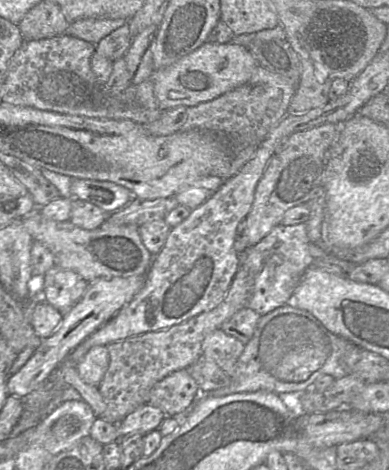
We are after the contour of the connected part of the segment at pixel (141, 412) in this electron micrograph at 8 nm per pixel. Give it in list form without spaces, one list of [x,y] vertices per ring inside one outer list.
[[[146,404],[128,414],[117,426],[120,438],[143,435],[158,429],[165,414],[157,407]]]

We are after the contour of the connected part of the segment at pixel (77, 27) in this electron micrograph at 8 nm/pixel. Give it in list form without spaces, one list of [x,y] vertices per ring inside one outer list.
[[[85,18],[69,23],[66,34],[97,44],[103,37],[128,24],[126,19]]]

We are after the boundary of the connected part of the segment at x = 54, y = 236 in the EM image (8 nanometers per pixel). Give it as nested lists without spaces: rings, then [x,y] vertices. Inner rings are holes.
[[[37,207],[19,220],[34,242],[44,244],[54,256],[55,266],[80,275],[88,284],[99,279],[145,275],[152,264],[152,255],[144,247],[136,225],[113,225],[106,220],[92,230],[75,226],[69,220],[58,222],[47,219]]]

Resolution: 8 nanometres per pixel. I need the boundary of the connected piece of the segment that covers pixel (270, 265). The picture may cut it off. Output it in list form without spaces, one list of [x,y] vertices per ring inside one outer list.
[[[305,223],[278,225],[254,247],[261,253],[263,264],[254,280],[247,308],[260,315],[269,313],[289,303],[302,273],[313,264],[309,251],[310,240]]]

